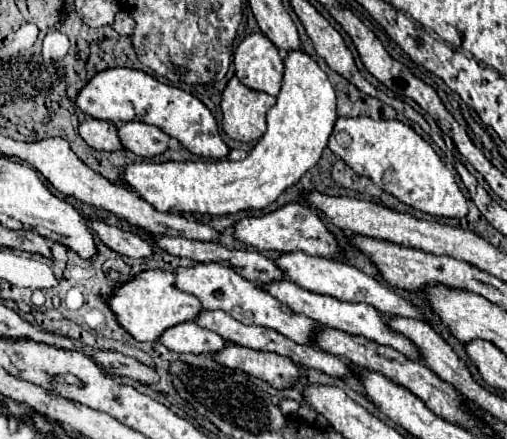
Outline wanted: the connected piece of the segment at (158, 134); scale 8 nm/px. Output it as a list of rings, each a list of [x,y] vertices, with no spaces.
[[[128,121],[122,123],[118,129],[118,137],[124,149],[132,151],[140,157],[156,157],[168,149],[170,137],[154,125],[142,121]]]

